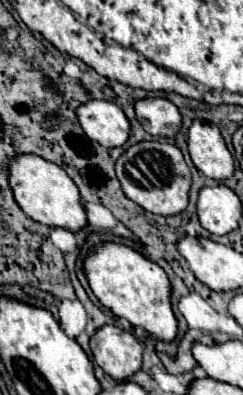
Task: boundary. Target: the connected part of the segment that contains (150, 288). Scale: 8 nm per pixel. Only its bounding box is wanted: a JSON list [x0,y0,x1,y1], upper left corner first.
[84,243,178,343]

